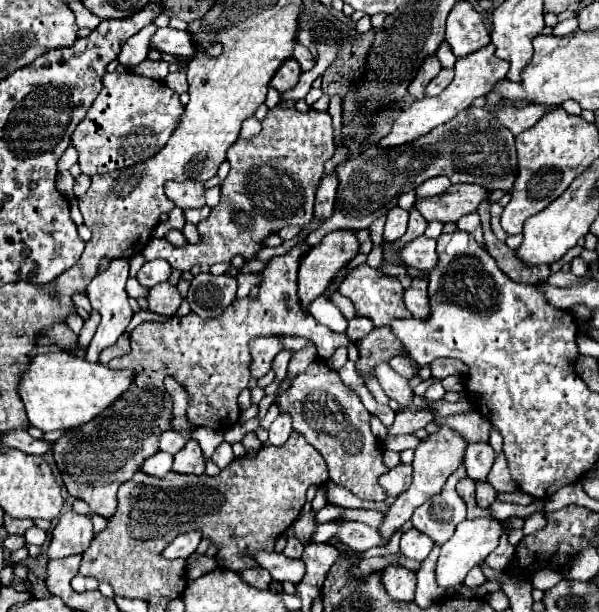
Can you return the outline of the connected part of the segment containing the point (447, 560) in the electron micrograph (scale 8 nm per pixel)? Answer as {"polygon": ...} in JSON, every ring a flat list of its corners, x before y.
{"polygon":[[474,518,474,520,462,520,454,532,454,536,442,544,442,552,440,552,440,558,438,558,438,564,436,564,436,582,450,590,458,584,464,582,466,574,478,566,496,546,498,546,498,540,502,536,502,522,498,520,492,520,492,518]]}

